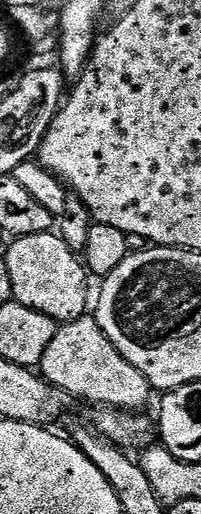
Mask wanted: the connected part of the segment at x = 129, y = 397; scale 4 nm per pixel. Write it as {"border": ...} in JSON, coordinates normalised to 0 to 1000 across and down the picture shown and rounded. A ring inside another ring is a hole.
{"border":[[[458,615],[284,632],[269,661],[249,661],[229,675],[189,720],[254,751],[284,751],[363,776],[463,782],[453,788],[478,794],[697,802],[721,796],[746,768],[726,732],[706,732],[706,724],[687,724],[687,716],[567,677]]]}

